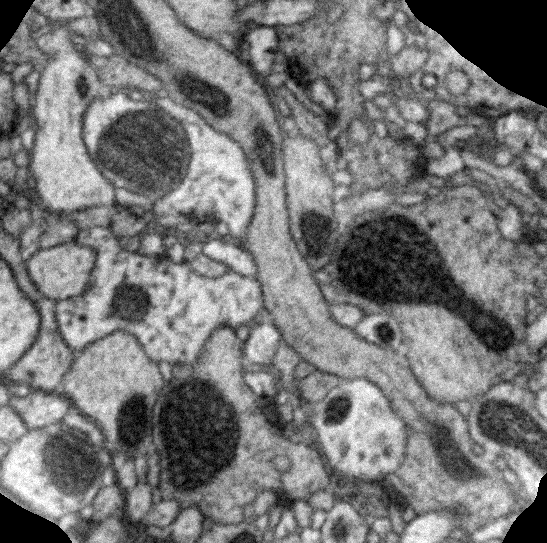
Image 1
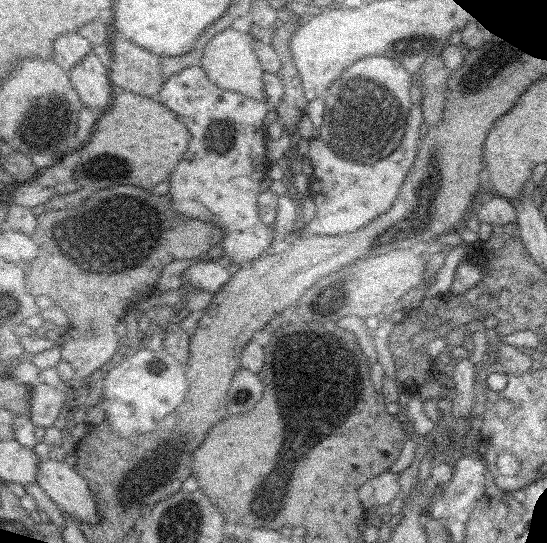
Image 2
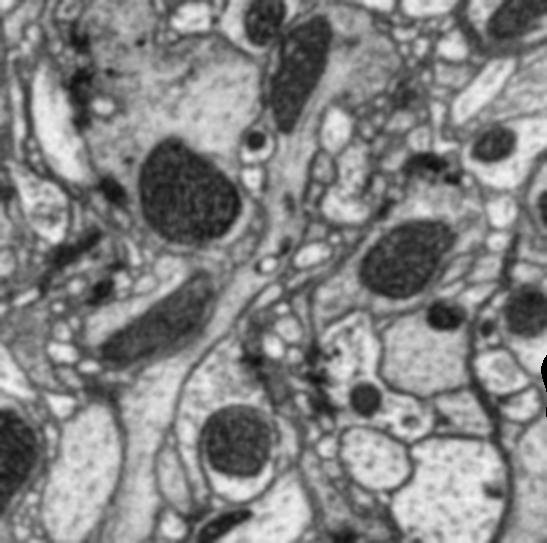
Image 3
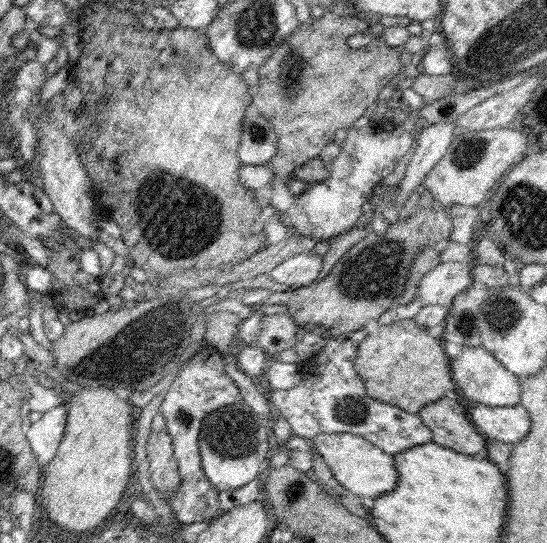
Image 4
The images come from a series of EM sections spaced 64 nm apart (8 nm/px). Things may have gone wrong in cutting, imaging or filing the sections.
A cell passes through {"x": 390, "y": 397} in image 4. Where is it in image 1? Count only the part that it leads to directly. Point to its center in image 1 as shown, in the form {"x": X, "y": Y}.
{"x": 111, "y": 382}

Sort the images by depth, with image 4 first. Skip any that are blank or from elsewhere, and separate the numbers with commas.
4, 3, 2, 1

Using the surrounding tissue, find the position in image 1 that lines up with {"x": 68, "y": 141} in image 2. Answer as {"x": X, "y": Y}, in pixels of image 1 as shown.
{"x": 100, "y": 442}

